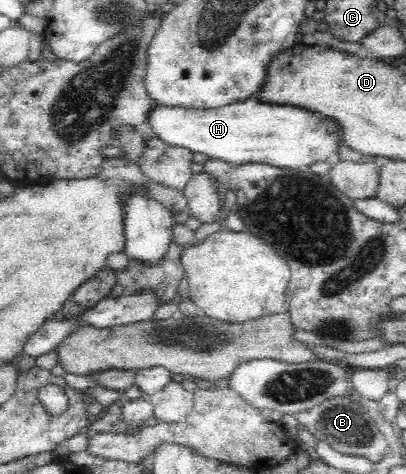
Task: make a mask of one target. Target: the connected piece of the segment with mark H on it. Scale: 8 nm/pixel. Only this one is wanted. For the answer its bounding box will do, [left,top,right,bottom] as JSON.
[147,98,339,169]

